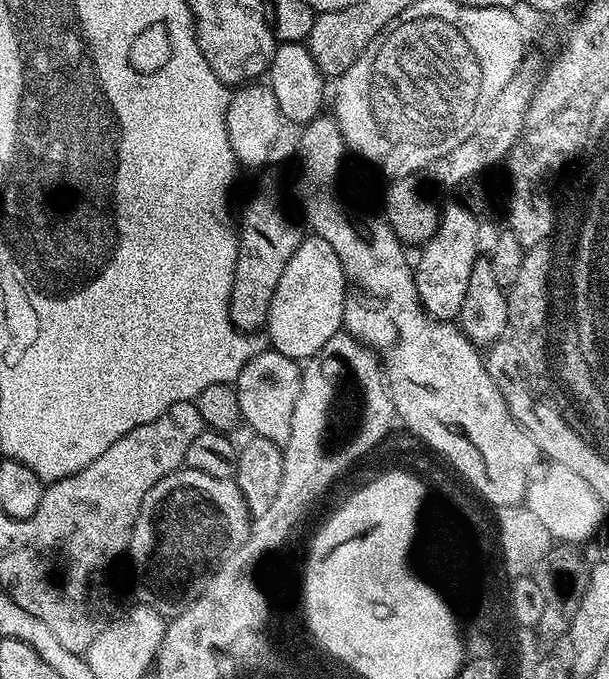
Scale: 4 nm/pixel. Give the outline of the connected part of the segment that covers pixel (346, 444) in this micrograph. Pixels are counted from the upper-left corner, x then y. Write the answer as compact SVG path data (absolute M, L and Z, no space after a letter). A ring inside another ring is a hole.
M341 330L337 332L334 338L330 338L330 342L326 342L326 346L320 352L319 356L315 357L311 361L310 366L312 368L305 367L300 374L300 393L298 394L298 402L294 406L294 422L290 422L290 442L283 445L282 451L284 454L284 469L282 470L282 486L278 486L278 495L274 498L274 503L271 504L270 510L266 510L266 514L259 516L259 523L256 524L255 532L252 533L251 538L246 538L246 542L242 542L242 546L238 547L236 552L231 552L228 559L224 561L223 564L217 568L217 572L220 573L220 576L224 576L224 580L228 580L228 576L236 576L236 572L232 572L232 568L244 568L244 576L248 576L248 568L252 568L252 564L256 564L259 560L261 554L271 555L271 551L274 546L278 546L283 549L286 542L284 539L292 532L292 527L299 522L300 516L296 513L296 508L308 508L312 504L312 499L331 482L335 476L340 476L352 463L355 462L359 456L364 456L368 451L373 448L373 450L379 449L381 443L390 435L393 431L392 420L394 424L394 417L396 416L396 408L392 405L392 399L388 393L388 386L386 383L386 372L382 367L381 361L377 359L371 351L364 350L361 351L362 346L355 340L353 336L349 336L347 332ZM356 351L364 352L361 356L355 356Z

